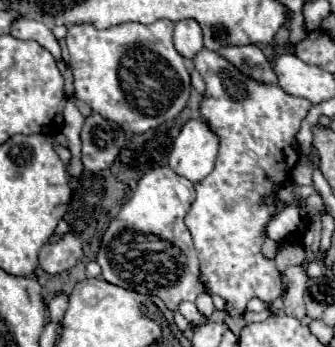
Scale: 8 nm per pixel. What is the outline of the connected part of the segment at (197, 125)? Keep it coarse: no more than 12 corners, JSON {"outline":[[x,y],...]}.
{"outline":[[192,119],[168,165],[196,183],[214,169],[218,137]]}

